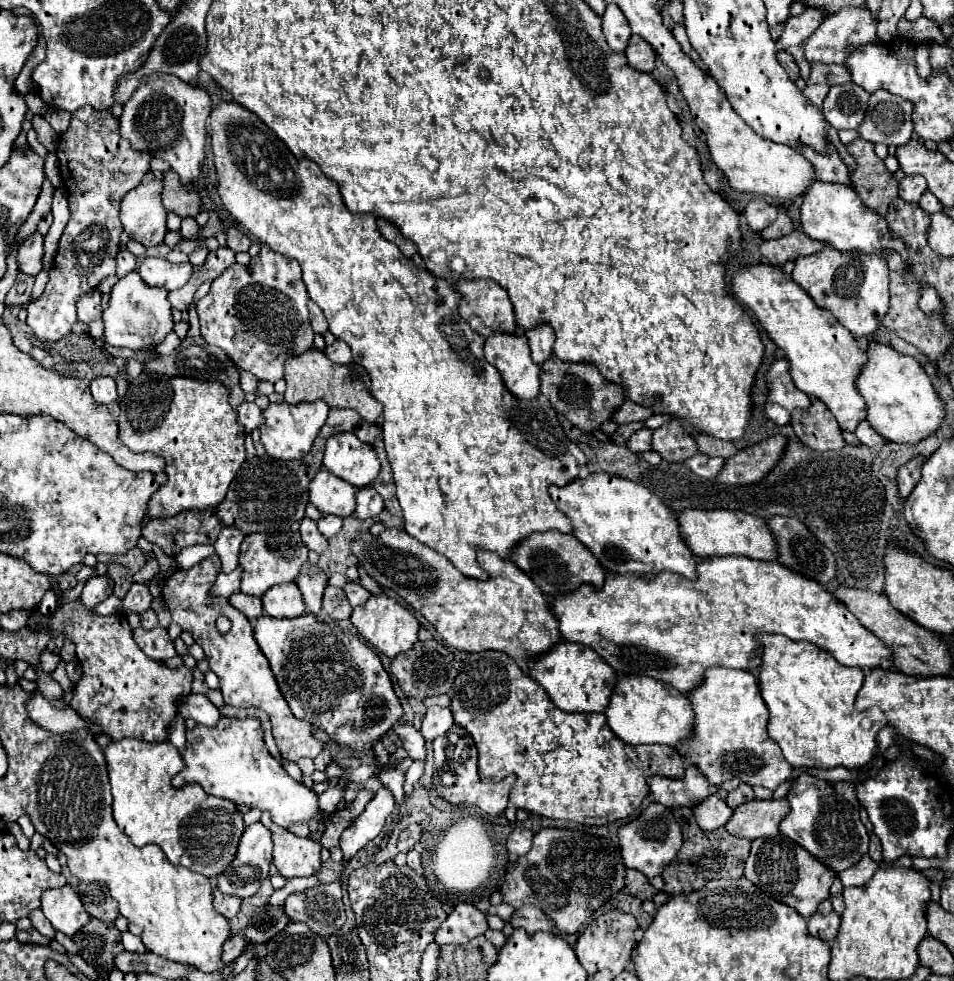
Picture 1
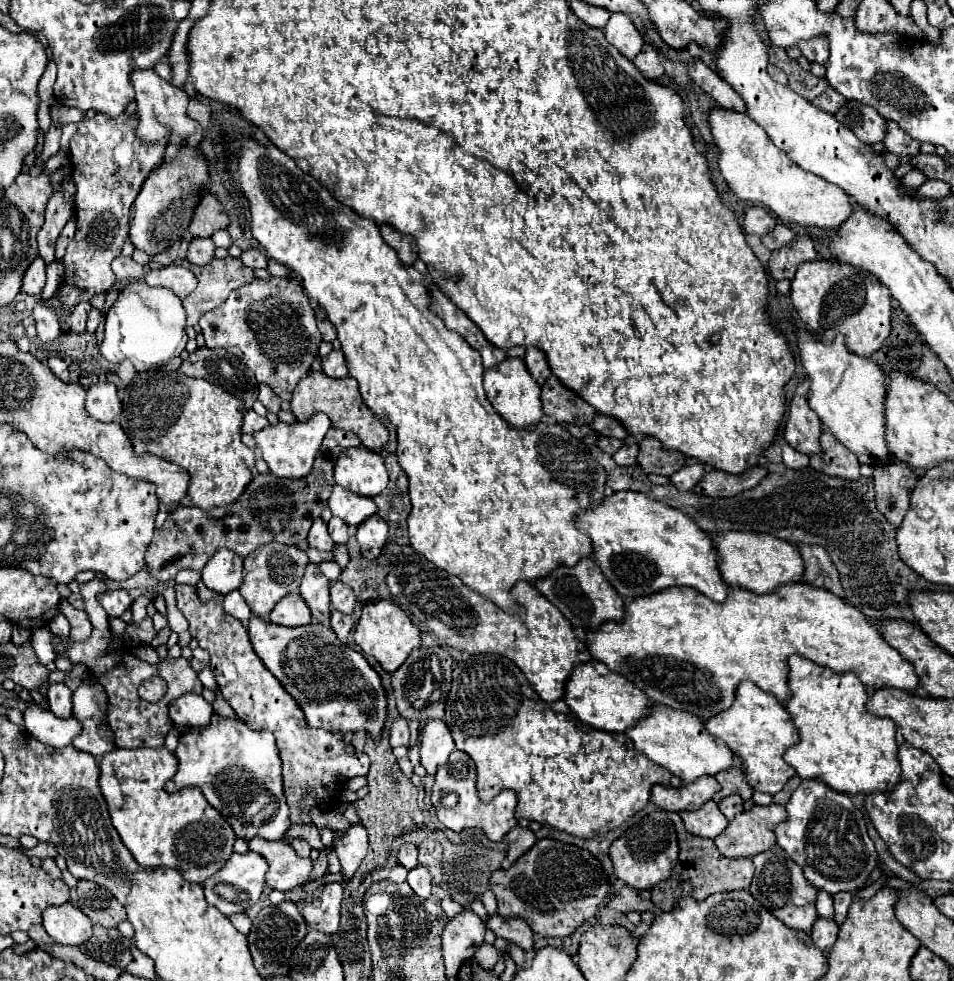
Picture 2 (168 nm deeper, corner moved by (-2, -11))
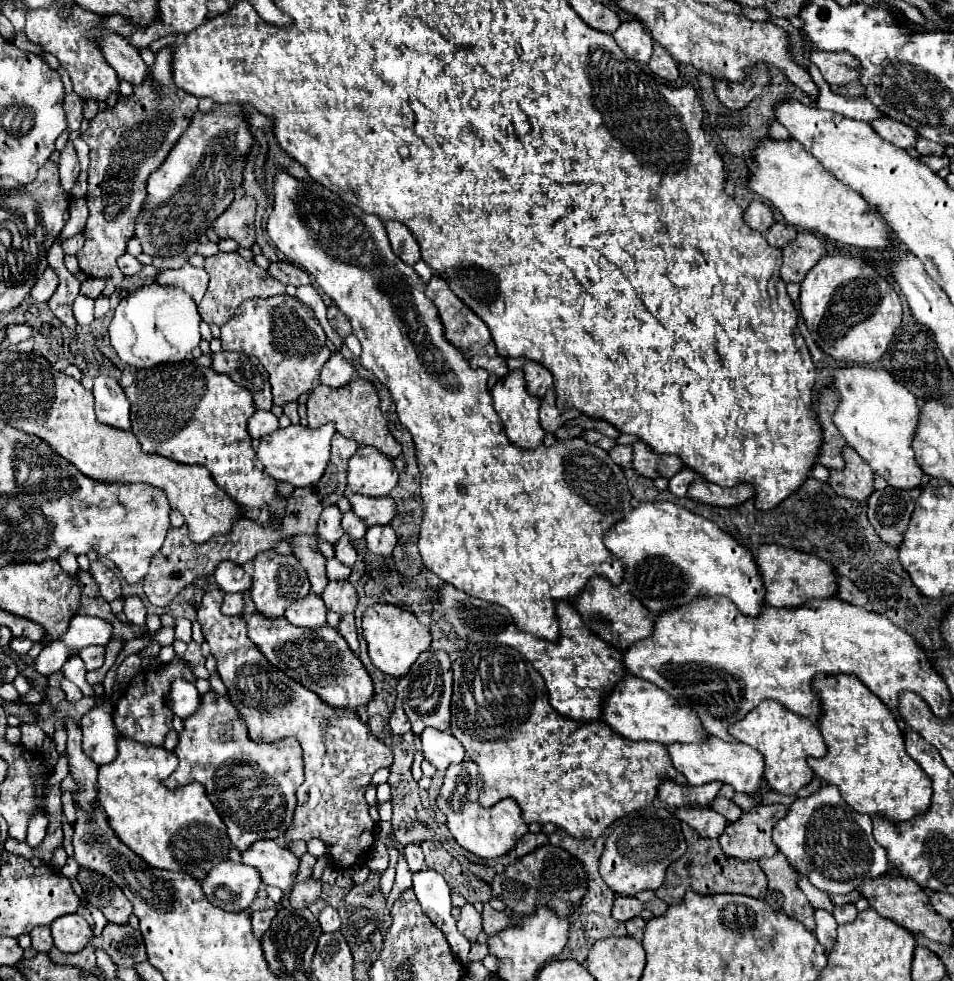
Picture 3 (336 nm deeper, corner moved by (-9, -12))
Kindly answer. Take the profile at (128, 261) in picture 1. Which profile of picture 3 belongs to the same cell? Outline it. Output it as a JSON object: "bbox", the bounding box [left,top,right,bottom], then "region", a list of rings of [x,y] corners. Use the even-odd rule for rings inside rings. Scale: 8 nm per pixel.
{"bbox":[118,253,142,277],"region":[[[124,253],[124,255],[118,259],[118,267],[120,267],[120,271],[122,271],[126,277],[132,277],[132,275],[136,275],[136,273],[142,271],[142,263],[140,263],[136,257],[132,257],[130,253]]]}

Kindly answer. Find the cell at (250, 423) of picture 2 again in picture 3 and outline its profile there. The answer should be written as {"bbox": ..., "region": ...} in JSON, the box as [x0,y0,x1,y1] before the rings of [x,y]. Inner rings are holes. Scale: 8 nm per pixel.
{"bbox":[248,411,278,439],"region":[[[256,411],[248,421],[248,433],[252,439],[260,439],[278,429],[278,417],[270,411]]]}

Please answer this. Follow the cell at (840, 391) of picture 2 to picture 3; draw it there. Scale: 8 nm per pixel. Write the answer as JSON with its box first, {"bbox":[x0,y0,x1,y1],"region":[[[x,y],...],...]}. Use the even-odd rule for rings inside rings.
{"bbox":[832,367,922,489],"region":[[[836,367],[834,387],[840,393],[838,407],[832,415],[834,425],[856,449],[856,453],[896,489],[912,489],[922,481],[922,469],[914,461],[910,441],[918,421],[916,397],[904,389],[886,369],[880,367]]]}

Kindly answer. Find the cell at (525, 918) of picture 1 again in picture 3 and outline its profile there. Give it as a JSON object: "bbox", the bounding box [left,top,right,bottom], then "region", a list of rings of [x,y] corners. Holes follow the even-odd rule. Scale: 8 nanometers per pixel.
{"bbox":[482,903,514,935],"region":[[[484,903],[484,911],[482,911],[482,919],[484,919],[484,931],[488,935],[494,935],[494,933],[500,933],[502,929],[514,925],[510,915],[506,911],[496,911],[492,909],[488,903]]]}

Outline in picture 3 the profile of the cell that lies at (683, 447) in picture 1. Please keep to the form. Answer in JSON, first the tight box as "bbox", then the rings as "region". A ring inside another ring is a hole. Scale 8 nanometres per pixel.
{"bbox":[634,441,684,479],"region":[[[644,441],[634,443],[634,469],[636,473],[656,479],[656,477],[666,477],[670,479],[676,475],[684,465],[682,459],[676,455],[658,455],[654,453]]]}

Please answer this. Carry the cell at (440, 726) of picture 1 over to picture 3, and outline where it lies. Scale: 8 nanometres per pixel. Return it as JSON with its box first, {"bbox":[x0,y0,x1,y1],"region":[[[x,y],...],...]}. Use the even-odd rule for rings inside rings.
{"bbox":[422,727,464,771],"region":[[[434,727],[422,731],[422,751],[438,771],[446,771],[450,763],[464,761],[464,747],[450,731],[438,731]]]}

